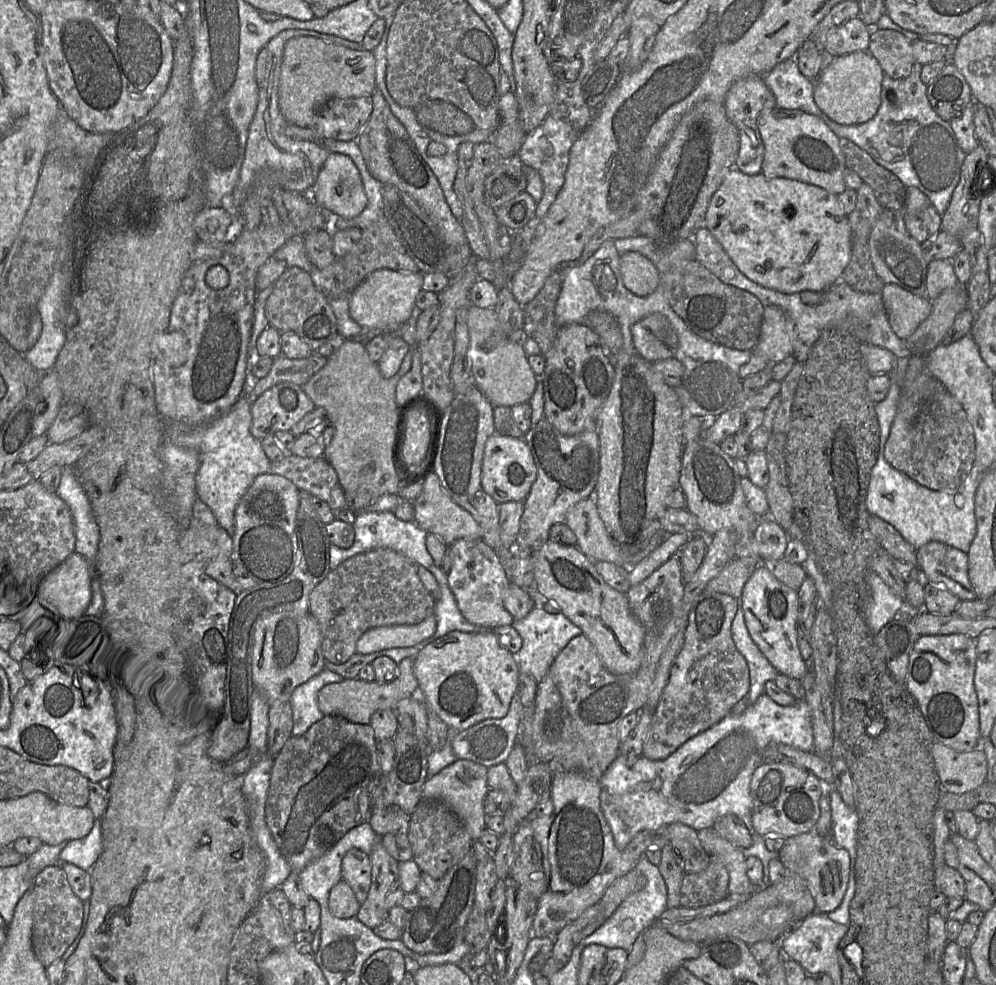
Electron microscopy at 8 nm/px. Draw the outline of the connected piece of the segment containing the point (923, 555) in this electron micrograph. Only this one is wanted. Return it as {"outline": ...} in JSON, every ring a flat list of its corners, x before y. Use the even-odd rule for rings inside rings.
{"outline":[[931,541,917,549,917,566,926,583,940,586,961,601,977,598,968,577,968,554]]}

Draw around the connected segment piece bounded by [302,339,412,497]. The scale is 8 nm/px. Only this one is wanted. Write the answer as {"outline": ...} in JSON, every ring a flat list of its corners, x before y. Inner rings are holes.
{"outline":[[346,339,342,346,330,357,326,365,315,373,302,387,316,407,327,410,334,428,334,436,323,457,336,470,339,483,345,494,355,497,357,492,372,495,398,494,399,479,393,467,393,451,397,438,398,405,396,386,411,368,412,352,406,354,399,371,391,378,384,378,378,364,373,362,365,348,365,343]]}

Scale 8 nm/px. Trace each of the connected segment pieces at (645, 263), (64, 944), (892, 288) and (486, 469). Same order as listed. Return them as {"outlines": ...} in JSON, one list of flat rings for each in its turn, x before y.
{"outlines":[[[638,252,620,255,619,268,624,286,636,296,648,296,659,284,660,274,656,266]],[[60,864,41,870,34,880,34,915,32,947,40,963,47,968,62,956,73,943,82,926,83,901,75,895]],[[885,284,882,300,891,329,901,340,911,336,930,315,932,301,913,295,895,284]],[[495,432,485,444,481,468,483,490,498,504,524,501,537,476,530,448,524,438,513,438]]]}

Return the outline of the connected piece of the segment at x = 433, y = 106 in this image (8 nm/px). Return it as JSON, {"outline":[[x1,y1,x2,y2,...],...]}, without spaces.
{"outline":[[429,100,413,109,424,128,446,136,461,136,476,128,470,116,447,101]]}

